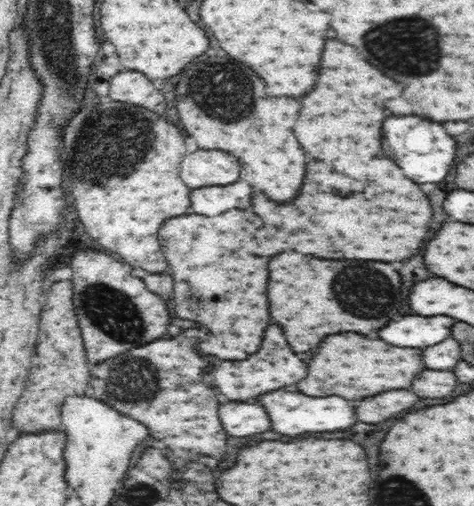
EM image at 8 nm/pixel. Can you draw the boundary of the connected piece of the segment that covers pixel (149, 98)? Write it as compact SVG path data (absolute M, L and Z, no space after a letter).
M137 71L117 73L111 79L109 95L113 101L141 105L141 107L151 109L153 113L165 111L161 91L155 89L155 85L143 73L137 73Z

